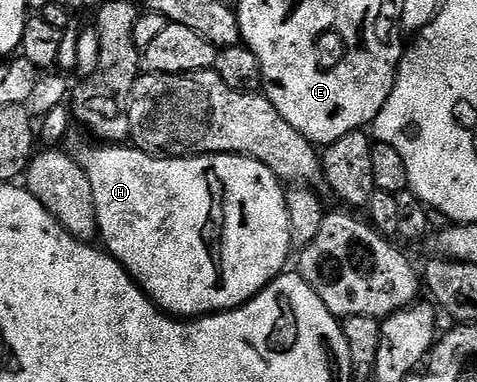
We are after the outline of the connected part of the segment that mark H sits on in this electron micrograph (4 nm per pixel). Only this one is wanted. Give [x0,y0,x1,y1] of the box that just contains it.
[67,133,291,320]

